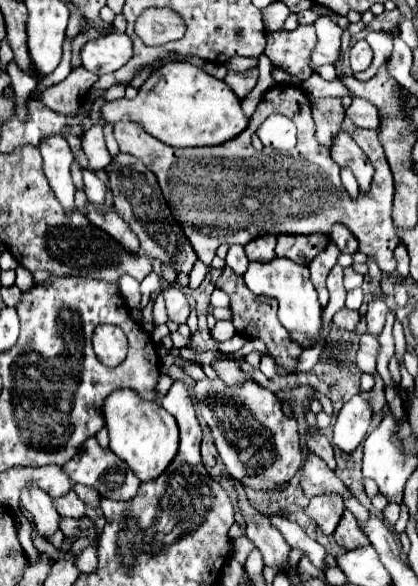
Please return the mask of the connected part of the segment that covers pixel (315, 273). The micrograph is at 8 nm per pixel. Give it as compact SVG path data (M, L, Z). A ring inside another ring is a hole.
M328 239L328 245L324 251L320 251L312 261L310 261L310 277L312 281L318 281L318 297L320 297L320 305L326 307L328 303L328 289L326 289L326 277L330 273L330 269L336 265L340 251L336 247L336 243L332 239Z

